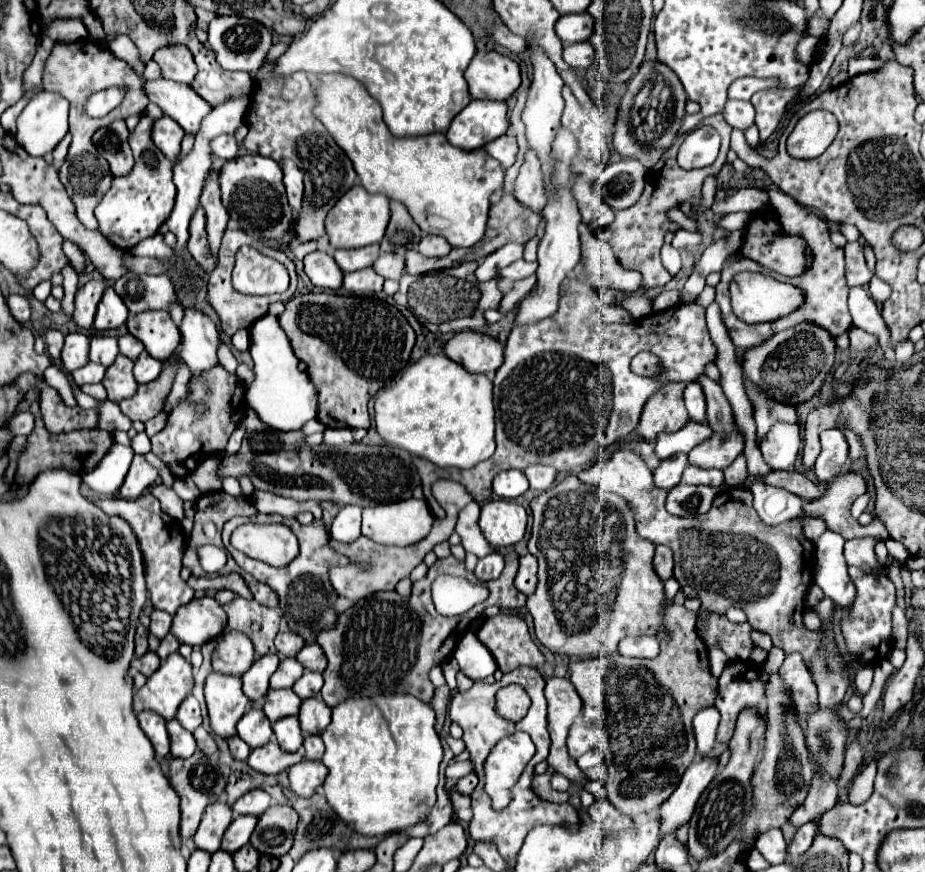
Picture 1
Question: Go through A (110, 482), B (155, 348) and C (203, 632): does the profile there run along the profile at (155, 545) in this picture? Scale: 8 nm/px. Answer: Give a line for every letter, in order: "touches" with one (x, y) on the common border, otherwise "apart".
A: touches (104, 496)
B: apart
C: touches (184, 604)

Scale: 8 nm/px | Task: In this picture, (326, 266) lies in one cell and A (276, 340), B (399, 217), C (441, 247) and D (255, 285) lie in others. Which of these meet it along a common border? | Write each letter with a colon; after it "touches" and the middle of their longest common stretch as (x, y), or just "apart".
A: apart
B: apart
C: apart
D: apart

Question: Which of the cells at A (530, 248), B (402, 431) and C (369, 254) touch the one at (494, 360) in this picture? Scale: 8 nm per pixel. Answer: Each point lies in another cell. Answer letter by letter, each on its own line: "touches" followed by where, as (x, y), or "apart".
A: apart
B: touches (465, 368)
C: apart

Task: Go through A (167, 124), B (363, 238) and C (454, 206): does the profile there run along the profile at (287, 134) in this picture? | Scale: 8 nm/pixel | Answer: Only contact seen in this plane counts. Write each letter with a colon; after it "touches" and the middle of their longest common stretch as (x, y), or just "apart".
A: apart
B: touches (332, 207)
C: touches (330, 132)

